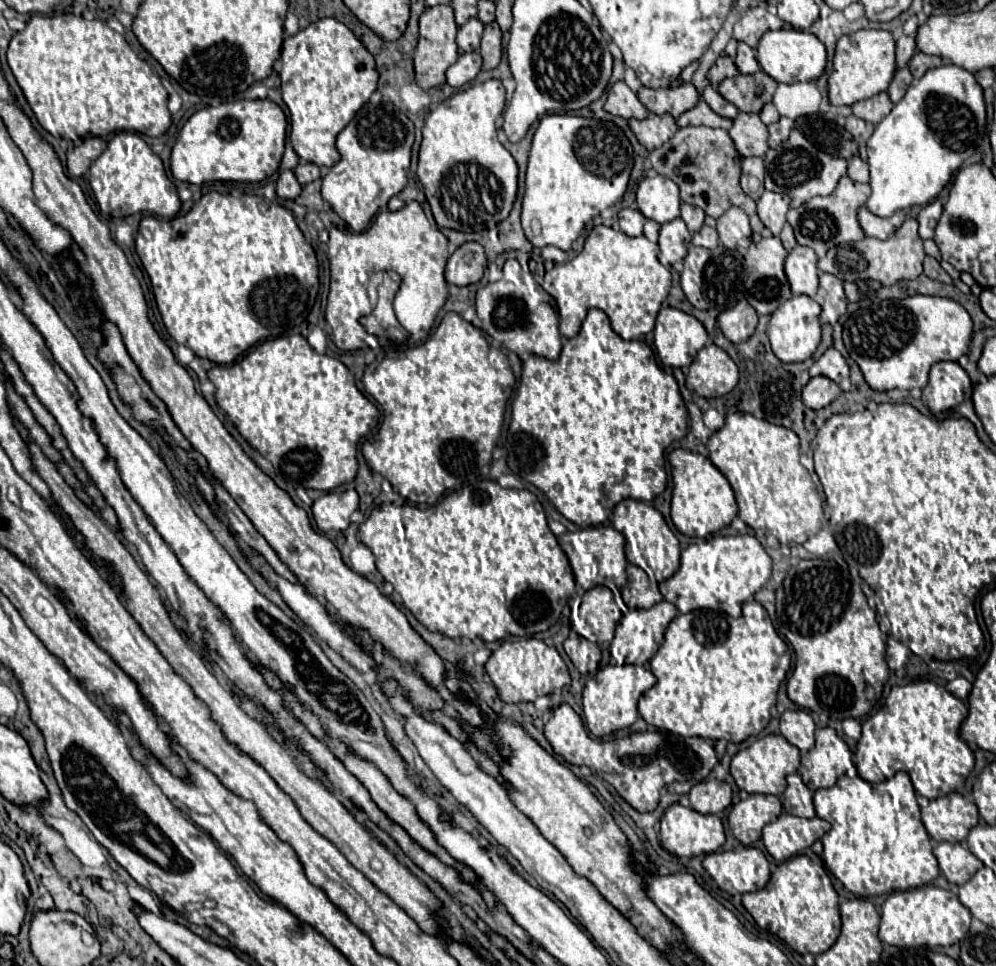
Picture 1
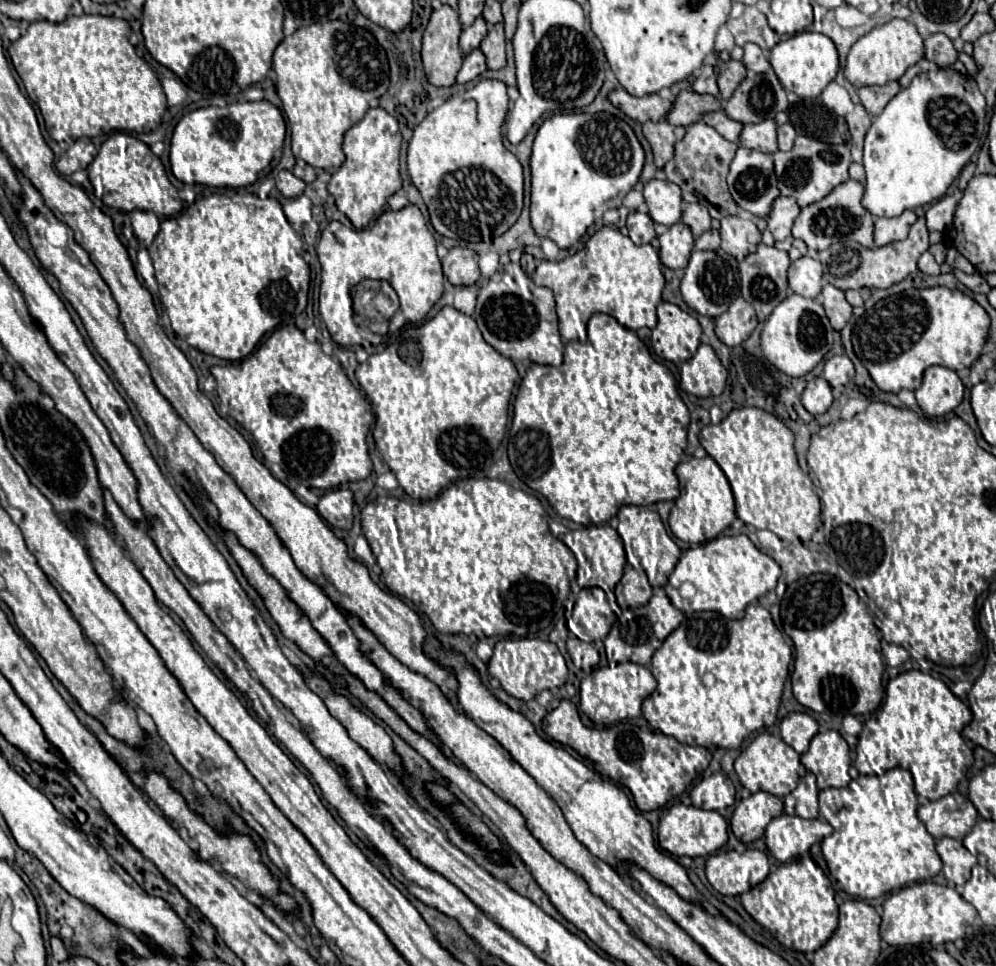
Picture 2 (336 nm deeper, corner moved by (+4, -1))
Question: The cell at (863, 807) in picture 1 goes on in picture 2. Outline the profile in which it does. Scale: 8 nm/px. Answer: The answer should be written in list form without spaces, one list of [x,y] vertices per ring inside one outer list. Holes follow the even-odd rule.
[[[900,767],[890,769],[880,777],[860,775],[842,789],[820,791],[820,817],[834,827],[834,833],[822,841],[822,853],[830,875],[852,897],[874,899],[892,889],[926,881],[940,873],[942,861],[934,849],[934,837],[916,817],[918,799],[914,793],[912,775]]]

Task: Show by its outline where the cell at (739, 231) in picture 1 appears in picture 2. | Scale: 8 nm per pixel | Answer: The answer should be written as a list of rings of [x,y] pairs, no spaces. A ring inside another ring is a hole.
[[[736,215],[724,217],[722,227],[720,227],[720,237],[722,237],[722,249],[742,261],[756,245],[760,243],[760,231],[754,225],[754,221],[740,219]]]

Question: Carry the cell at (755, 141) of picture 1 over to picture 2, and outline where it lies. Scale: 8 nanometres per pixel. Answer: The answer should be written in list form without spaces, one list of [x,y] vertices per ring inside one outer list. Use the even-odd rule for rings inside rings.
[[[772,119],[756,123],[756,125],[744,125],[740,133],[740,145],[746,149],[756,149],[762,153],[774,153],[778,149],[776,145],[776,123]]]

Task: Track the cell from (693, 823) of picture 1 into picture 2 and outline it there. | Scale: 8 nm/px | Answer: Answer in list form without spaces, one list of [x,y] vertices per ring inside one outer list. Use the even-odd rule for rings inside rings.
[[[674,803],[660,819],[658,845],[664,851],[668,851],[676,857],[682,857],[682,855],[688,855],[688,857],[712,855],[722,845],[726,845],[726,841],[728,841],[728,825],[716,811],[706,811],[706,809],[698,809],[698,807],[692,807],[692,805]]]

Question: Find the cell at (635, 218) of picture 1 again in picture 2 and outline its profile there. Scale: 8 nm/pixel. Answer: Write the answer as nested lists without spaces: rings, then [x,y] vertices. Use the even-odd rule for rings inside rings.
[[[632,211],[626,219],[626,227],[628,227],[628,237],[636,243],[650,243],[656,233],[654,233],[654,221],[650,219],[650,215],[640,213],[640,211]]]

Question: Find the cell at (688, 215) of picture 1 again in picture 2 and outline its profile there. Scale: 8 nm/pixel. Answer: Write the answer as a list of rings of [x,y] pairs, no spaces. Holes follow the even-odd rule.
[[[690,203],[686,205],[682,213],[682,221],[692,229],[694,237],[700,237],[706,229],[710,229],[710,215],[708,209],[700,203]]]

